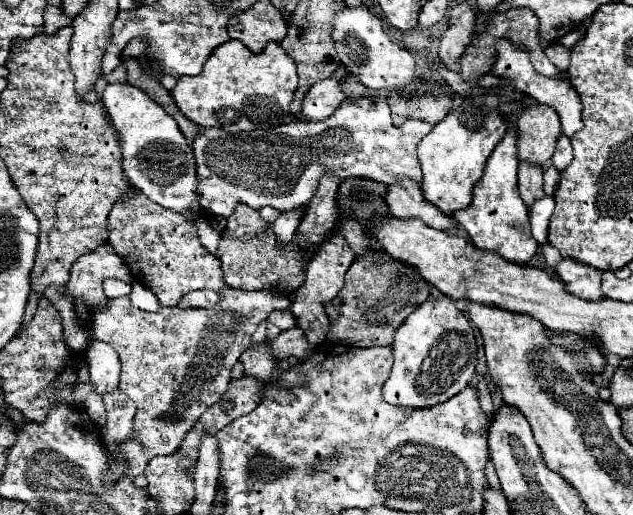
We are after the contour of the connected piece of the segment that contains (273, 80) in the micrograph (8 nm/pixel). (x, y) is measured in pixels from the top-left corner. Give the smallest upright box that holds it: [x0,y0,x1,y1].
[172,40,296,132]

